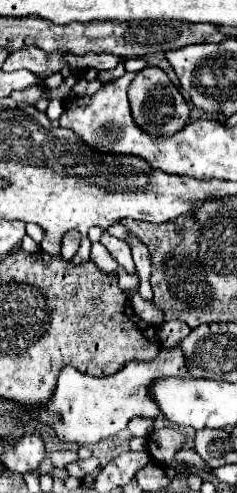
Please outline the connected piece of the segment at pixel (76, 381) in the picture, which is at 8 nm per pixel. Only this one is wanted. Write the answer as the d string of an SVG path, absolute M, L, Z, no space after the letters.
M161 347L153 361L129 361L123 369L119 369L119 373L109 377L83 375L71 365L67 365L61 369L47 405L19 405L19 411L25 411L29 419L23 419L23 415L19 415L17 425L35 419L39 421L39 425L47 425L61 443L93 445L101 439L115 437L121 429L127 427L131 417L157 417L161 411L157 403L149 397L147 387L153 379L171 375L187 377L185 359L179 347Z

